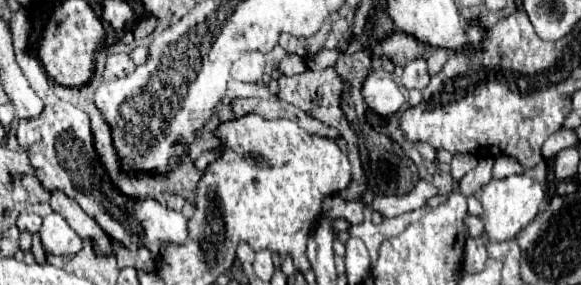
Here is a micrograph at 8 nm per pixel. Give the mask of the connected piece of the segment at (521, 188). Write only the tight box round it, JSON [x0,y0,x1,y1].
[481,174,545,242]

